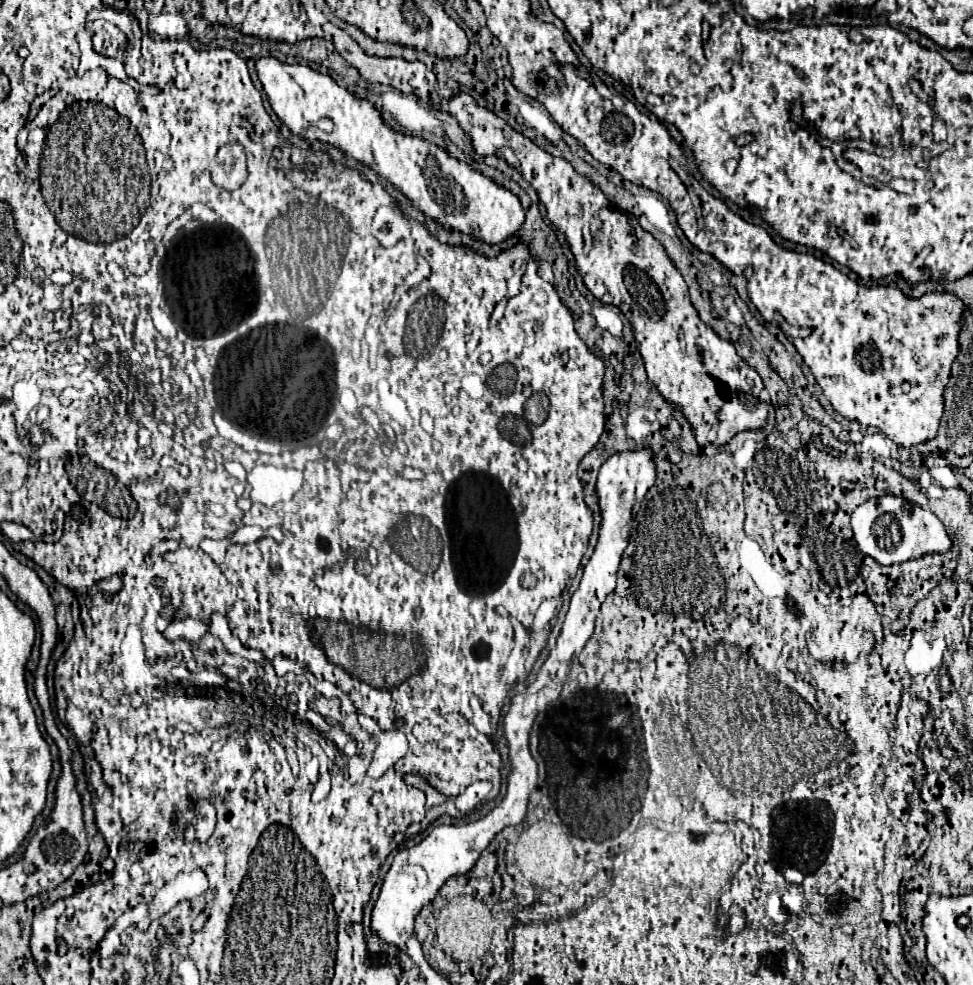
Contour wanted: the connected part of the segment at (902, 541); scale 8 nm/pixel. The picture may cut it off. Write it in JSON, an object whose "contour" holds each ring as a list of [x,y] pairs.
{"contour":[[[894,494],[870,498],[864,504],[860,504],[852,512],[852,530],[858,548],[864,554],[872,556],[878,564],[886,564],[886,566],[906,562],[922,554],[946,552],[952,546],[944,524],[934,512],[924,510],[918,504]]]}

